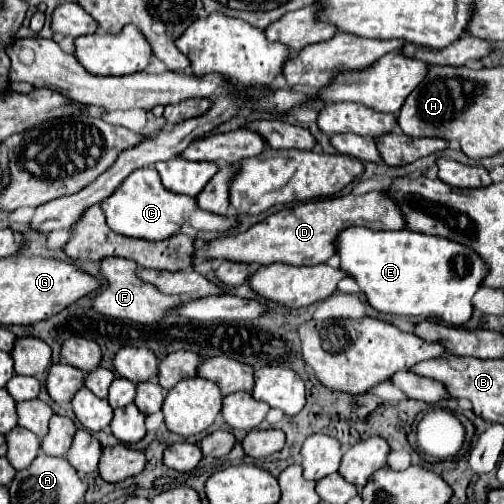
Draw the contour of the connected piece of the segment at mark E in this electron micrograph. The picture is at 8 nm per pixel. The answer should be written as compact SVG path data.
M352 226L340 232L336 248L340 256L340 268L358 282L372 308L384 314L438 318L450 326L464 326L472 318L472 296L488 274L488 264L480 256L476 256L472 248L446 238L412 232L406 228L392 232L376 232L364 226Z

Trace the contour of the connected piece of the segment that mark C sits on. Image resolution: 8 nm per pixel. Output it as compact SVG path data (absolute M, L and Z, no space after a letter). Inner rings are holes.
M142 168L132 172L132 176L124 180L118 192L114 192L108 200L102 200L100 206L106 214L108 226L116 234L142 238L148 242L158 242L158 240L176 236L182 224L190 224L194 230L206 230L206 232L228 232L230 228L238 226L236 216L218 216L218 214L200 210L196 204L196 198L166 190L156 168Z

